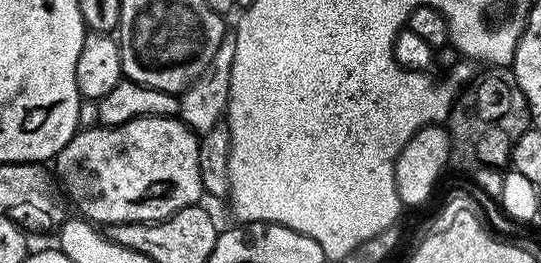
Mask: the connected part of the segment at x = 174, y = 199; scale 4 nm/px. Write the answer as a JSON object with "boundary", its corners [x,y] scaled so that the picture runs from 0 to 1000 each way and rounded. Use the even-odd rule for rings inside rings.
{"boundary":[[[335,449],[246,452],[220,483],[172,475],[146,494],[105,589],[104,665],[113,722],[120,738],[124,726],[131,764],[144,783],[142,814],[176,856],[292,848],[333,795],[360,783],[372,760],[366,753],[375,749],[372,597],[368,517]]]}

